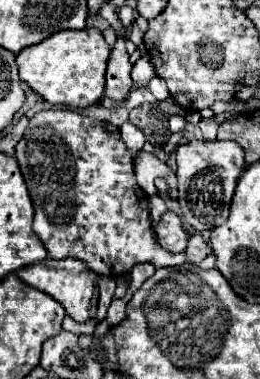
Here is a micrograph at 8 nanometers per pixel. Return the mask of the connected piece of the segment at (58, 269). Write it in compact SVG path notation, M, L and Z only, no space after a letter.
M45 259L39 265L23 267L21 271L17 271L17 277L27 285L57 299L65 307L67 315L77 323L85 323L97 315L97 301L99 301L99 289L95 283L97 275L93 275L93 271L89 271L89 267L85 267L85 263L81 263L79 259L63 259L63 261Z

